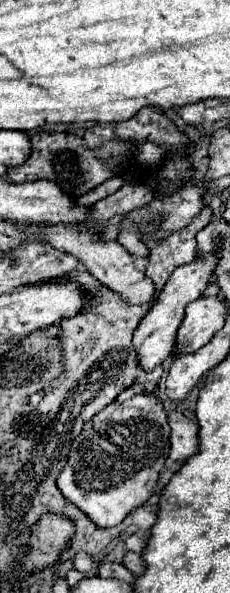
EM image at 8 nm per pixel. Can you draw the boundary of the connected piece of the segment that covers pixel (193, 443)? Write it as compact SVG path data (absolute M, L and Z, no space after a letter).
M169 412L169 426L171 426L171 452L169 458L177 462L185 462L195 452L199 452L199 428L191 420L187 420L181 412Z

